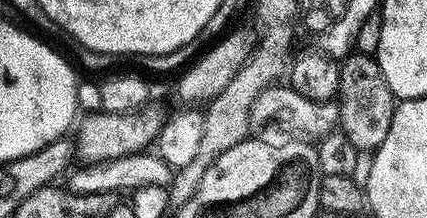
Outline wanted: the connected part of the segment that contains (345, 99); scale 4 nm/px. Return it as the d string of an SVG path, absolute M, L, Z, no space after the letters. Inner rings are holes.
M355 51L341 61L340 67L342 73L336 97L336 120L342 123L340 131L359 150L376 150L384 138L388 138L388 126L392 126L396 103L392 90L388 90L388 82L384 82L384 74L373 55Z

